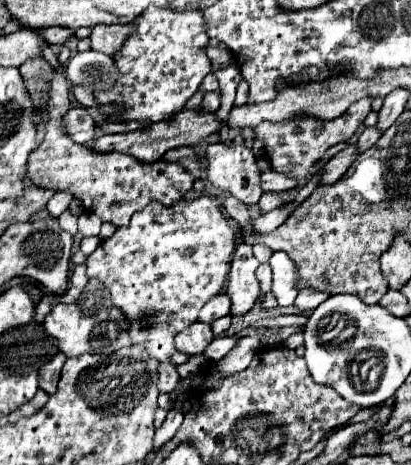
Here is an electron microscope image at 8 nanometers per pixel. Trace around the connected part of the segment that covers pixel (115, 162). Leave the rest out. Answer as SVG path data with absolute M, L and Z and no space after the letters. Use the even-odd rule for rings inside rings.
M45 58L27 60L19 68L23 78L45 78L51 82L49 86L49 120L47 120L47 134L41 146L29 156L29 178L39 188L51 190L67 190L75 198L83 202L83 208L89 212L99 214L103 222L113 226L127 226L131 216L143 210L151 202L161 202L163 206L173 206L175 202L183 200L183 196L193 188L195 178L185 172L181 164L175 162L141 162L129 154L109 152L109 154L95 154L89 148L75 144L67 134L63 134L63 114L69 110L69 82L63 74L57 74Z

